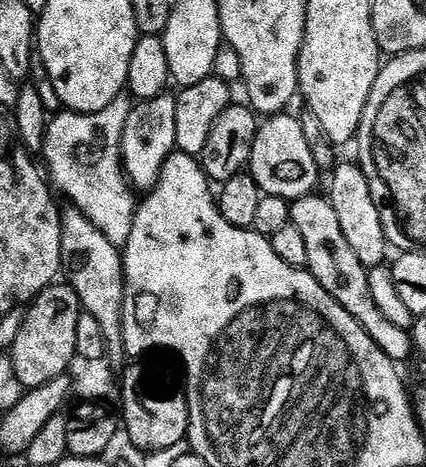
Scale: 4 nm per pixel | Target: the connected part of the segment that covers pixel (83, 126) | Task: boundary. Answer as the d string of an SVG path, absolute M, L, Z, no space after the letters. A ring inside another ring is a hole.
M128 95L117 96L103 110L98 112L70 112L61 110L57 117L50 119L45 125L45 142L43 157L49 167L49 176L53 184L70 200L69 204L88 218L94 227L99 229L112 242L123 242L129 234L129 226L133 221L135 211L134 193L122 174L120 147L123 126L131 114L134 101Z

